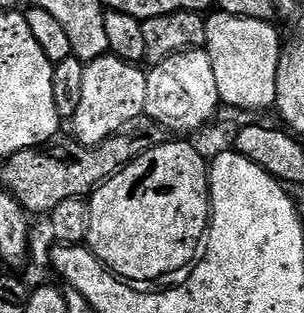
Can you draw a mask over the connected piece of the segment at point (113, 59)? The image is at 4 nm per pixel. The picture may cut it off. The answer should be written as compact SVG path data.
M113 54L102 55L85 66L85 82L81 88L81 105L73 120L74 138L95 147L113 137L129 121L141 117L147 110L147 71Z

